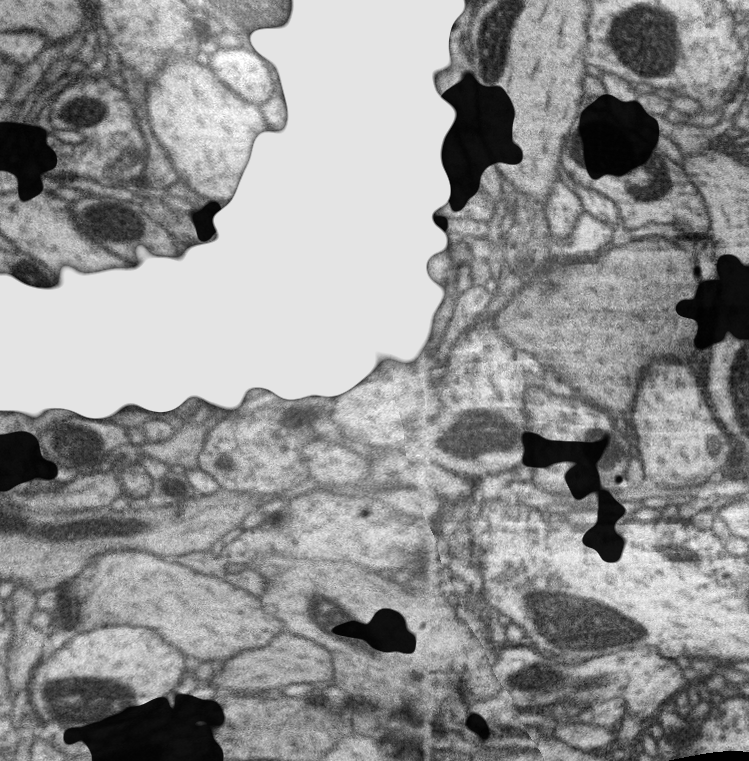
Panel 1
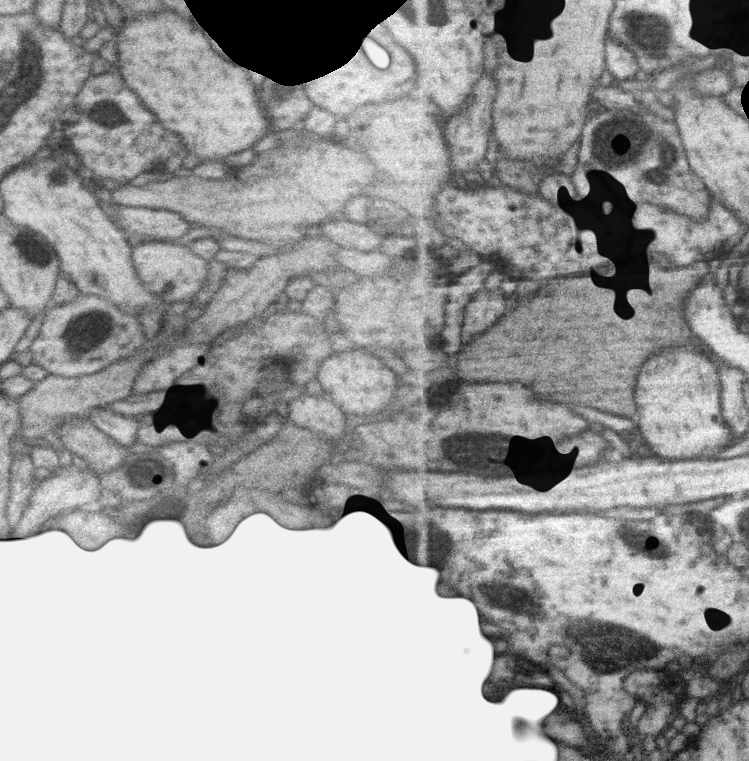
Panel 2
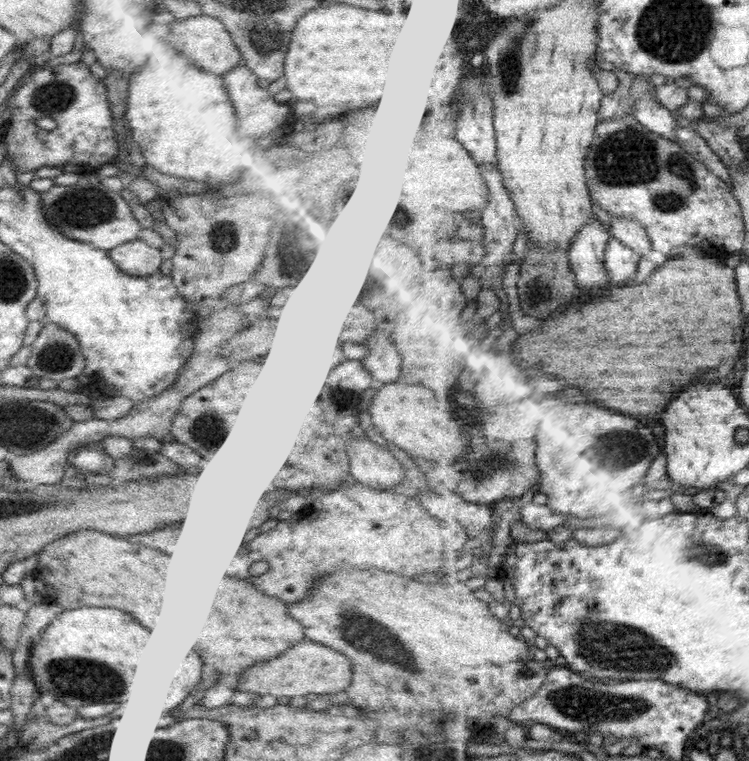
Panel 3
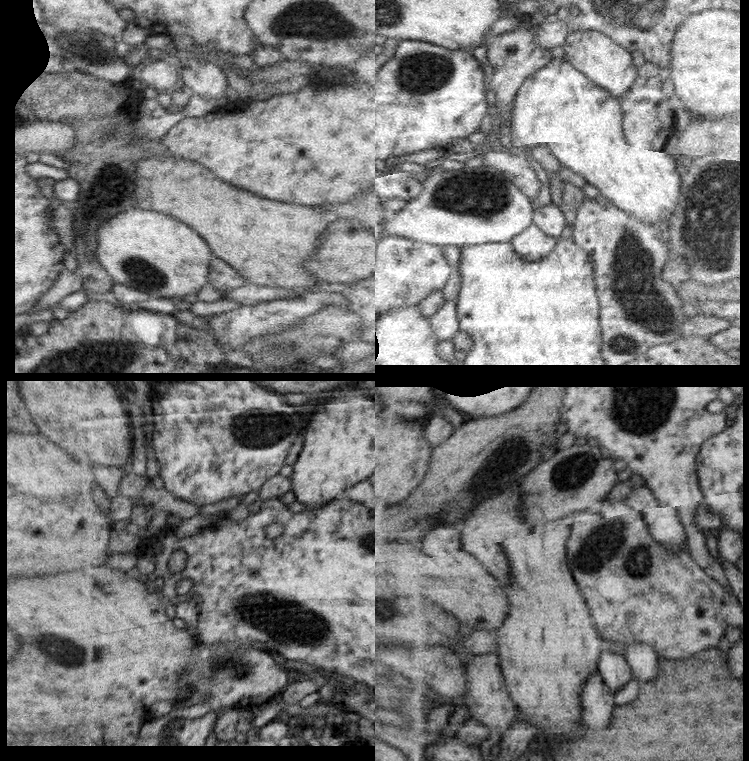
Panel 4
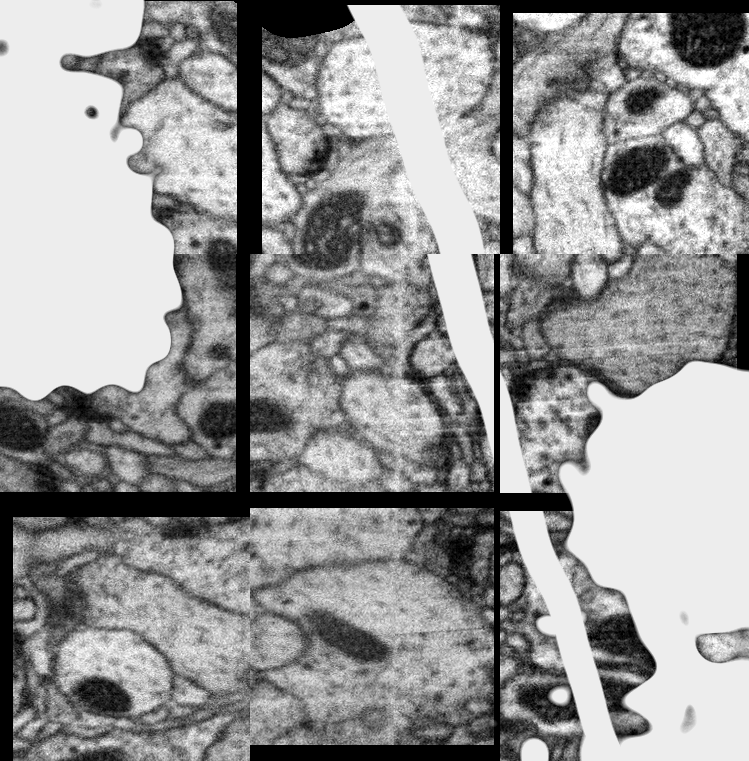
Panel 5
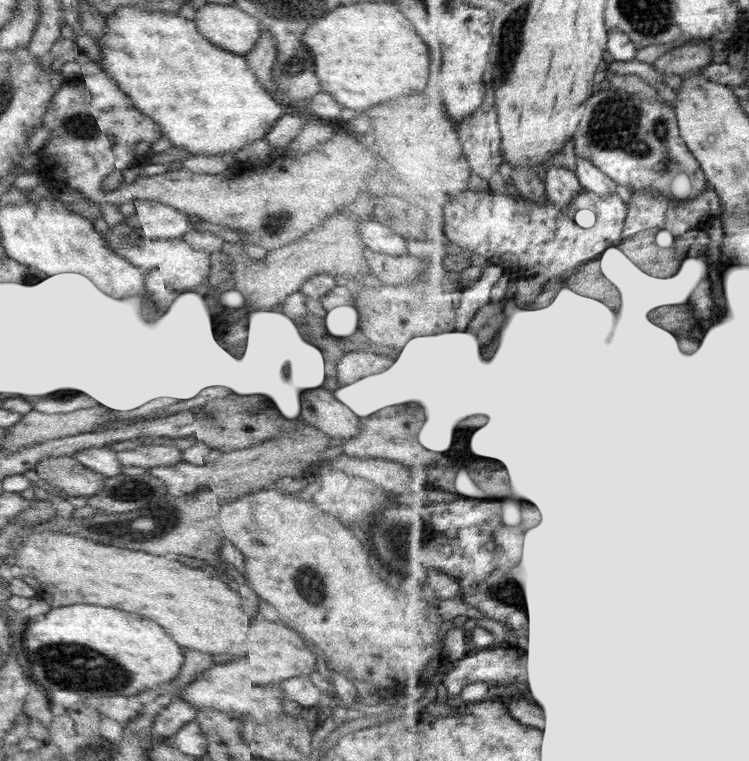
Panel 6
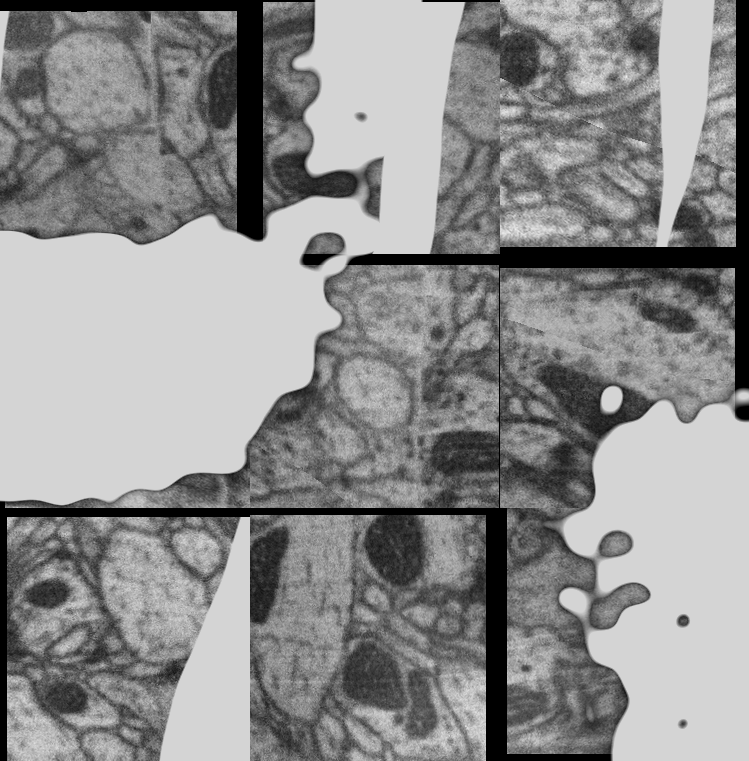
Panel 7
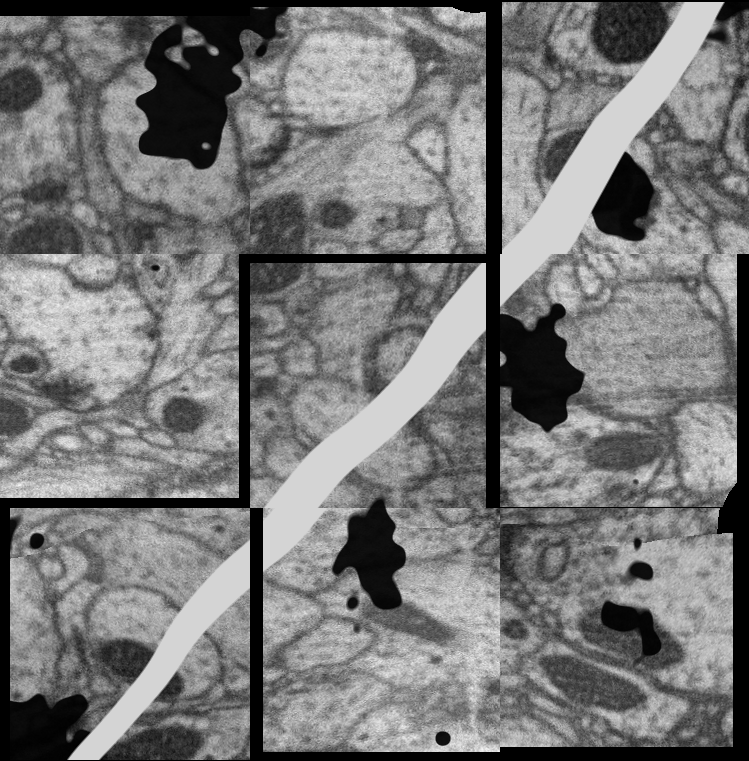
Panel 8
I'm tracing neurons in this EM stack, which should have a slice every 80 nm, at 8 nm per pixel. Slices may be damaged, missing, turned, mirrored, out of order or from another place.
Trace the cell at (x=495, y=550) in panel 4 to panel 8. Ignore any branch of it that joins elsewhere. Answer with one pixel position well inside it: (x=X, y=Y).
(x=428, y=140)

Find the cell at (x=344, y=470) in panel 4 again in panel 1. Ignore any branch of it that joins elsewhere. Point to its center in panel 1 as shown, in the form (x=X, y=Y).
(x=677, y=441)

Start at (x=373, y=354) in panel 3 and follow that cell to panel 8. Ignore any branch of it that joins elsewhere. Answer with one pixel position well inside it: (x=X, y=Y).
(x=299, y=359)

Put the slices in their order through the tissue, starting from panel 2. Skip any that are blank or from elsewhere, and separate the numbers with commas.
2, 6, 7, 1, 3, 8, 5, 4

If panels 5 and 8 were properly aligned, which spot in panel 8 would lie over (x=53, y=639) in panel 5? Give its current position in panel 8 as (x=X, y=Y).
(x=86, y=599)

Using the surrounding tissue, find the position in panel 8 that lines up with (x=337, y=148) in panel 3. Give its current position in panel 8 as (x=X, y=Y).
(x=321, y=163)

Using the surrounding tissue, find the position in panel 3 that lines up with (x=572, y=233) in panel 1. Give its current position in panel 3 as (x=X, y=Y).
(x=598, y=257)

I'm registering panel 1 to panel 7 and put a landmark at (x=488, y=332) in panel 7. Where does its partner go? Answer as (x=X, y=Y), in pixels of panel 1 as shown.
(x=483, y=293)

